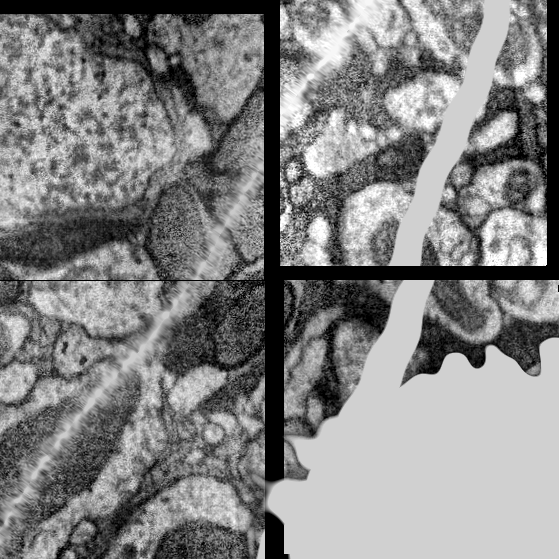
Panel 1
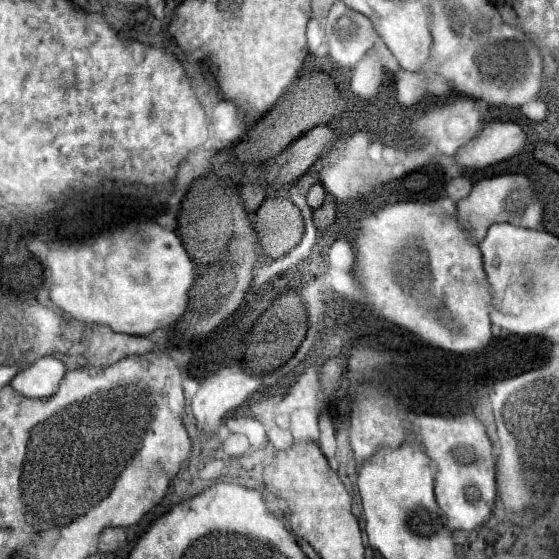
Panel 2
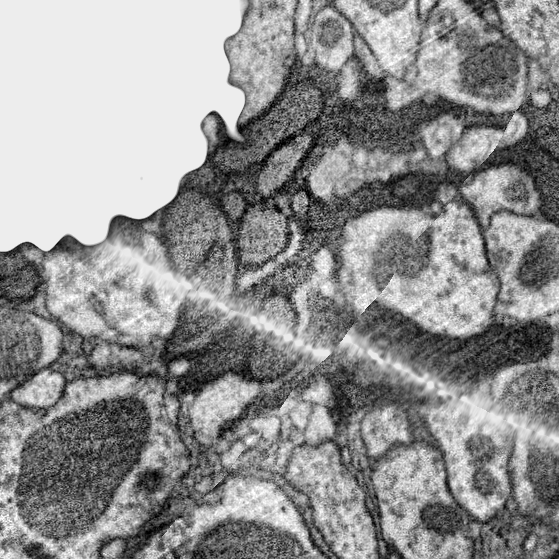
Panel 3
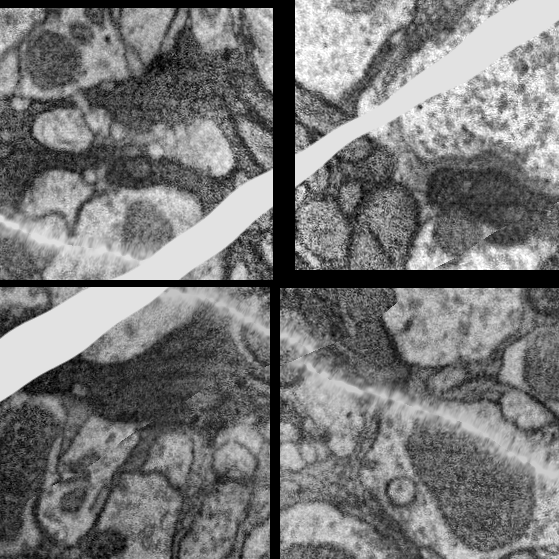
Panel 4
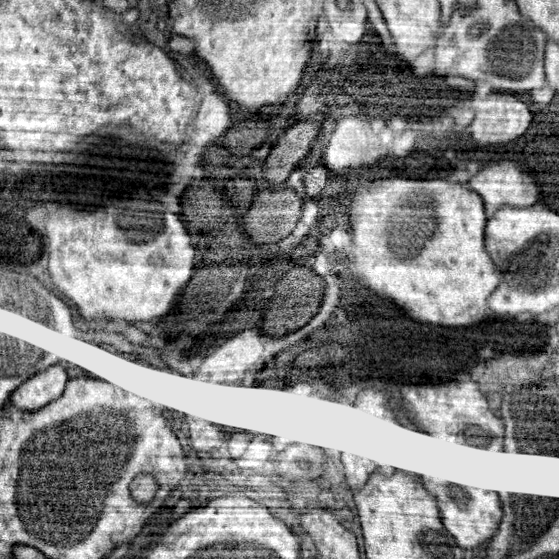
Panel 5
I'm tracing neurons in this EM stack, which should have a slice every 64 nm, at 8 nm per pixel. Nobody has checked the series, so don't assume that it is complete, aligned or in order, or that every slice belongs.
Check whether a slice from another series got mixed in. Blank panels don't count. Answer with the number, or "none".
none

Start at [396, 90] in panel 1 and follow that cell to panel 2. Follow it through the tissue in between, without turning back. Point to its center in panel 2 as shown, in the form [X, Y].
[446, 128]

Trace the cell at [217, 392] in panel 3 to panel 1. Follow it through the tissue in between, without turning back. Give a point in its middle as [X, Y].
[205, 381]

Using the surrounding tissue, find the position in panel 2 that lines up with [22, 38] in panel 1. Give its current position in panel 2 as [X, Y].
[49, 22]

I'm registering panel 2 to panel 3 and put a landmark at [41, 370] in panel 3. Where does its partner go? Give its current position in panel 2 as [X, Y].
[43, 358]

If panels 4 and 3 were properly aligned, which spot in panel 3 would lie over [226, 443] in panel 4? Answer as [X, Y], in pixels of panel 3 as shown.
[326, 420]

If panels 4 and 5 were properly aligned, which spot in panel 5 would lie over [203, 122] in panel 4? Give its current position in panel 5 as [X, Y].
[353, 121]

